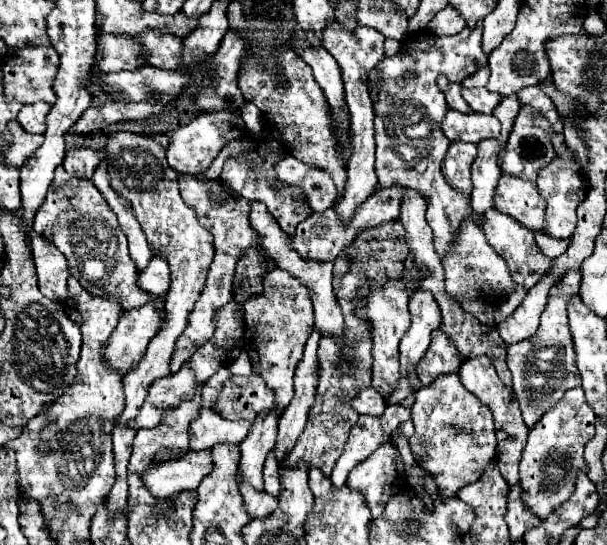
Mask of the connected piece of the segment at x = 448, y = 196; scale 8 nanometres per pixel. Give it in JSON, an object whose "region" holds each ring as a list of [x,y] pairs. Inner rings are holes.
{"region":[[[481,21],[475,29],[465,27],[457,35],[449,35],[449,37],[423,33],[413,41],[403,41],[401,51],[395,57],[385,57],[377,65],[379,75],[381,75],[379,95],[377,95],[377,103],[375,103],[375,139],[377,139],[375,171],[377,171],[379,187],[401,185],[401,187],[409,187],[409,189],[419,189],[419,193],[423,193],[423,197],[429,199],[427,223],[433,229],[435,251],[439,253],[439,257],[443,257],[443,253],[447,253],[447,249],[451,247],[451,241],[455,241],[455,233],[459,233],[459,221],[463,221],[463,217],[471,217],[471,199],[467,193],[459,193],[457,189],[451,189],[451,185],[447,185],[447,181],[441,175],[441,163],[447,153],[449,141],[443,135],[443,131],[439,129],[439,125],[447,113],[447,103],[445,103],[443,93],[437,89],[437,77],[449,75],[449,79],[453,83],[461,83],[465,77],[473,75],[479,67],[483,67],[487,63],[487,57],[481,49],[481,35],[483,35]],[[405,71],[411,71],[413,77],[405,79],[403,77]]]}

